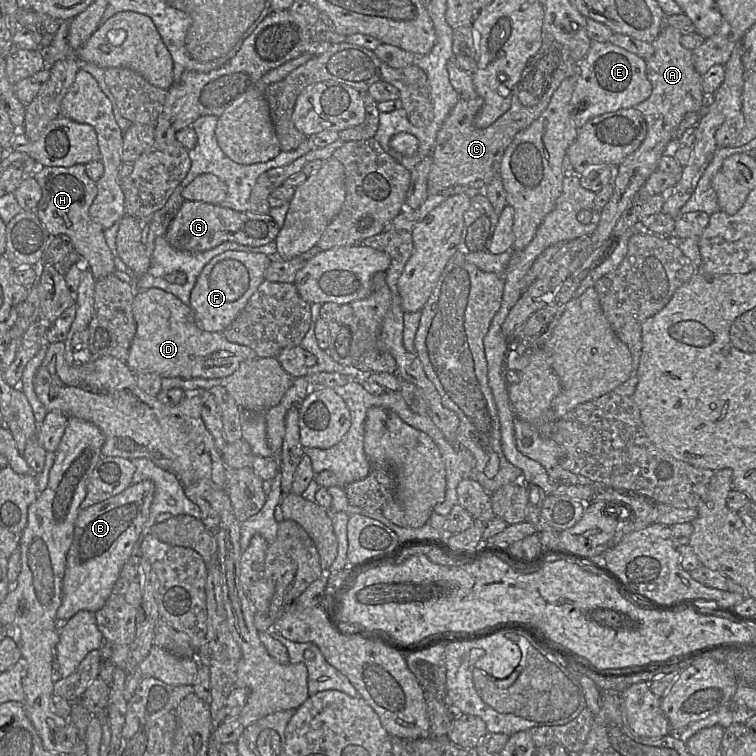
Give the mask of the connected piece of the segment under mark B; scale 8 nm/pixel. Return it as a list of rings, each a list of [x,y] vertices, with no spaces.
[[[145,480],[80,511],[66,558],[62,602],[56,614],[59,622],[69,620],[80,610],[96,613],[104,606],[123,565],[133,554],[134,545],[148,519],[154,493],[154,483]]]

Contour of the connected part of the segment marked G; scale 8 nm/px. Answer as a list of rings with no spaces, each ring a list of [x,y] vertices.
[[[184,200],[166,232],[168,243],[176,250],[204,252],[223,242],[259,247],[276,240],[280,227],[269,213],[239,212],[201,201]]]

